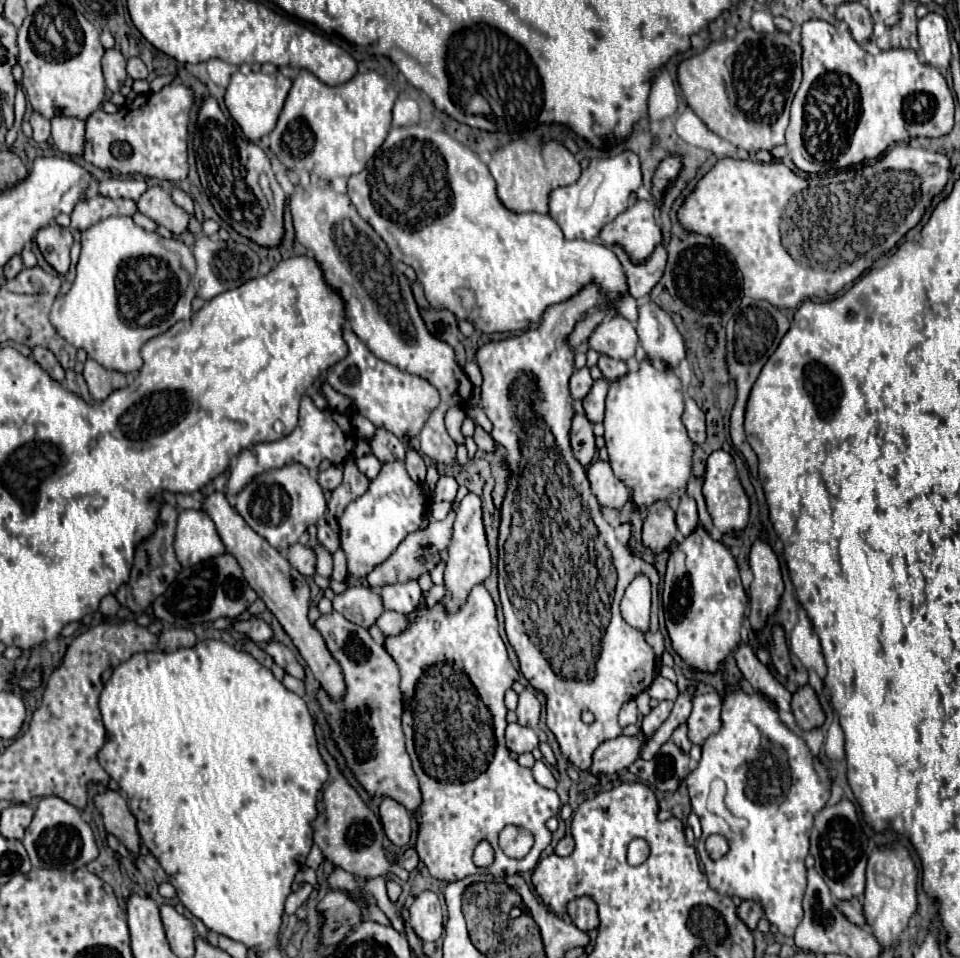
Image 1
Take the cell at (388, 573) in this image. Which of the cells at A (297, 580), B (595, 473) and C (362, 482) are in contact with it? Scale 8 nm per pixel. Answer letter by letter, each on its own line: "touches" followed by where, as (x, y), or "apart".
A: apart
B: apart
C: apart

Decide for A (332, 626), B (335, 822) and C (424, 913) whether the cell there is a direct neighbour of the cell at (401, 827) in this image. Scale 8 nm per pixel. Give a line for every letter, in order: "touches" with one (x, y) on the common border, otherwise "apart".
A: touches (397, 802)
B: touches (382, 825)
C: apart

